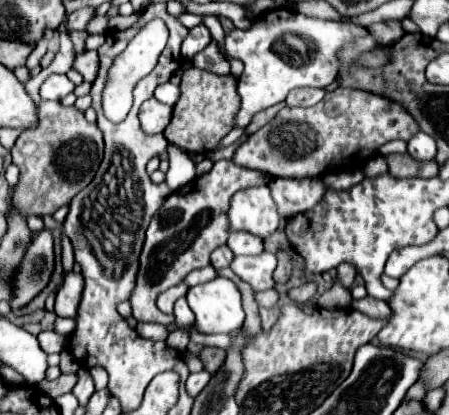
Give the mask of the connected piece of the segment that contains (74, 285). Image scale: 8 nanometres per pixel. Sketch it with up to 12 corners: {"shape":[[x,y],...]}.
{"shape":[[69,272],[55,300],[55,314],[75,318],[83,278]]}

